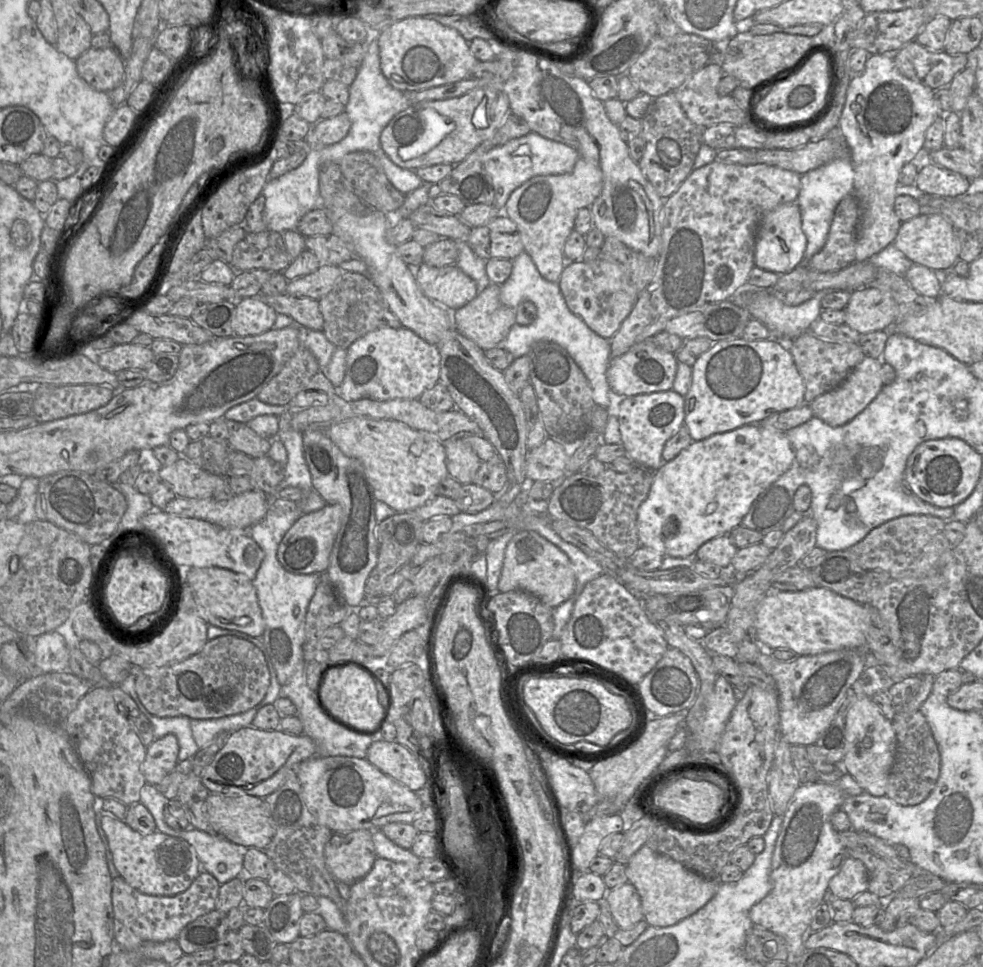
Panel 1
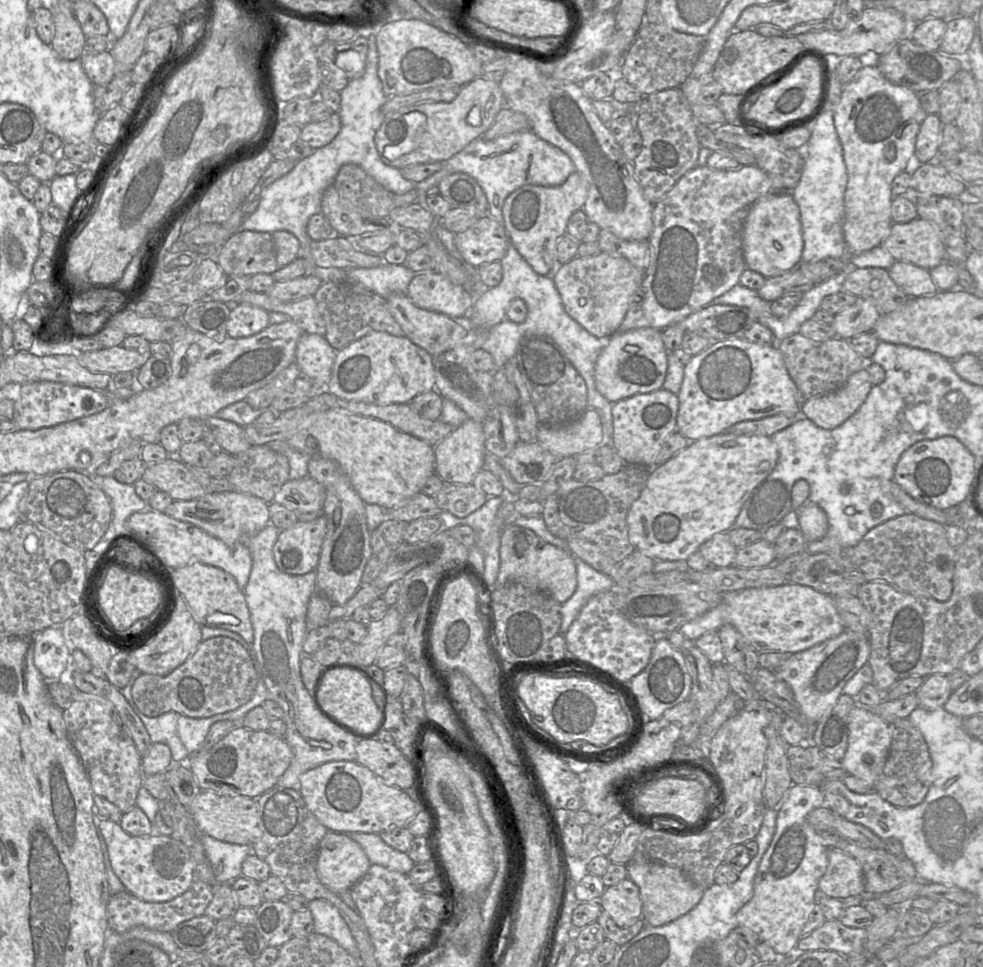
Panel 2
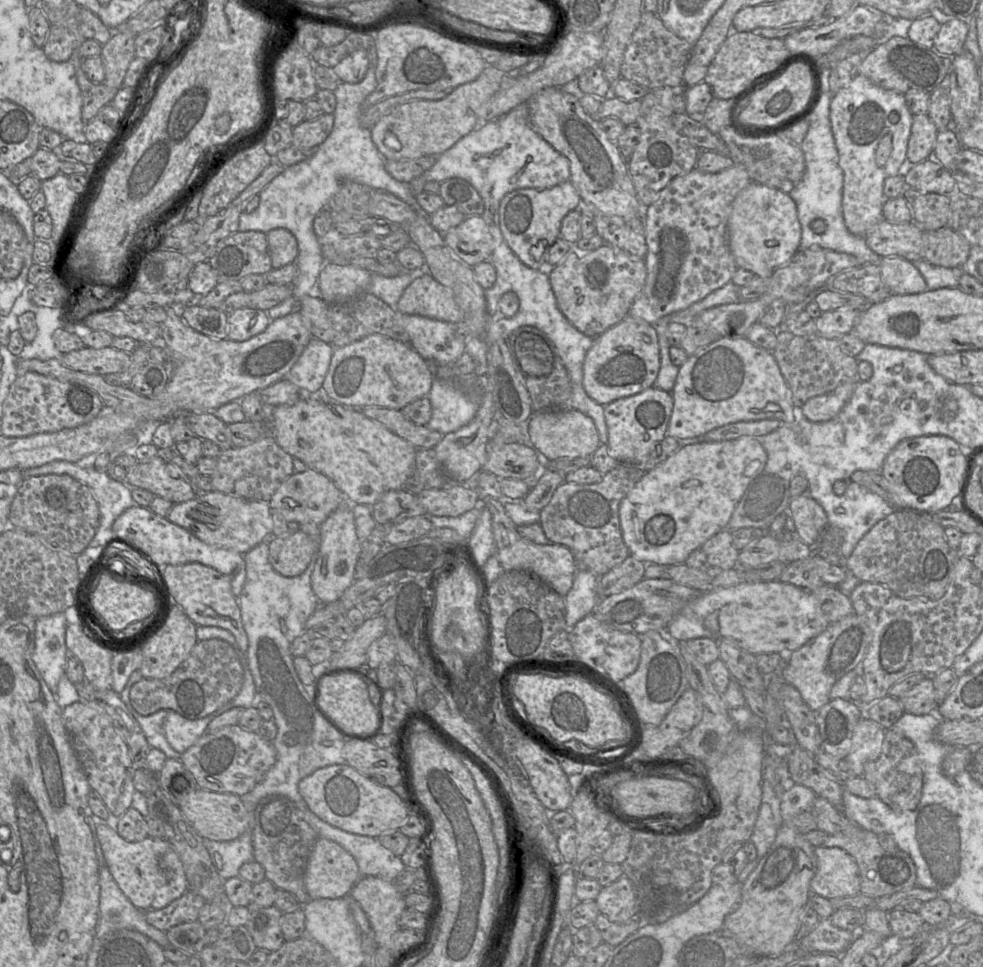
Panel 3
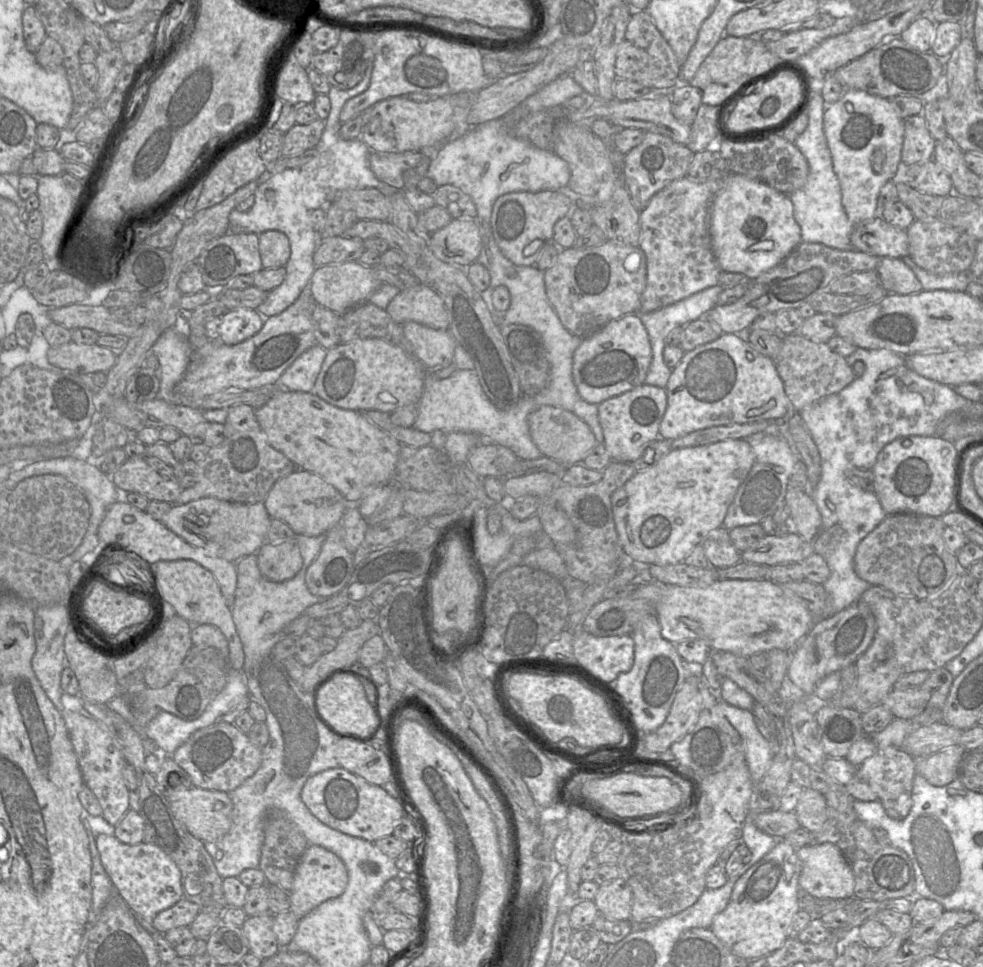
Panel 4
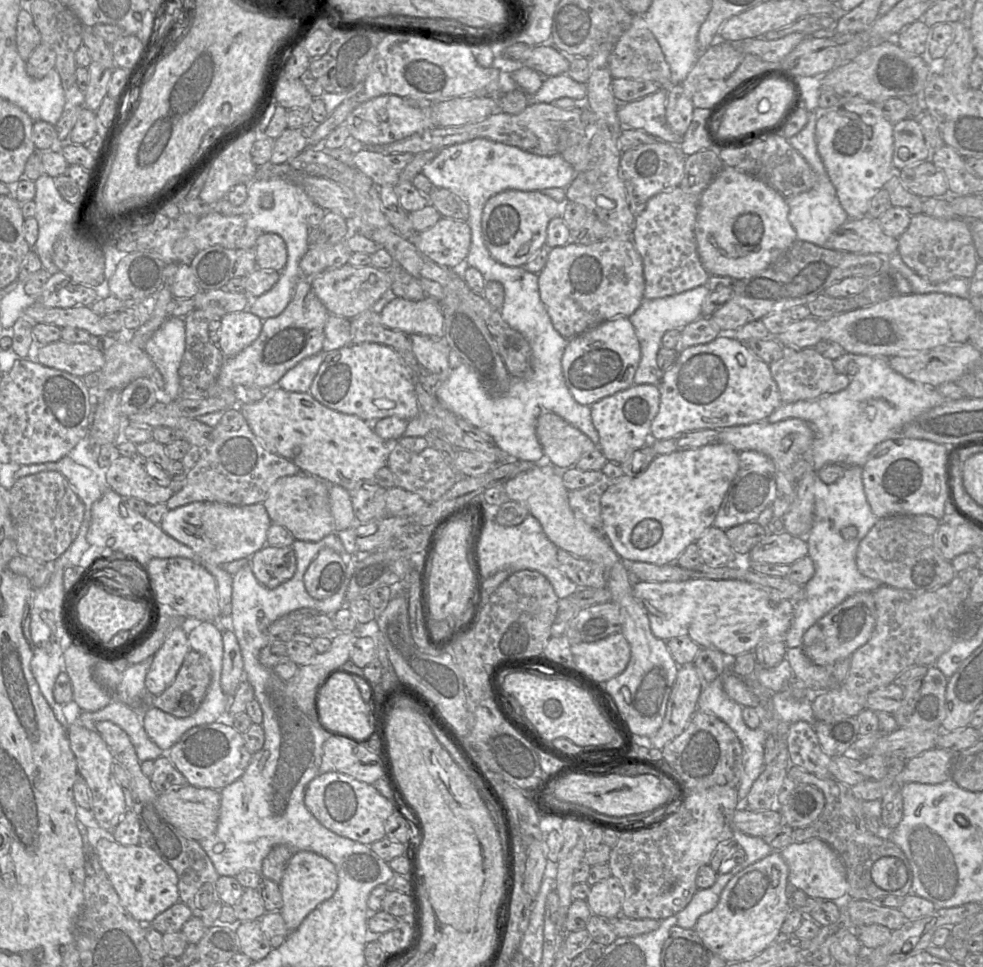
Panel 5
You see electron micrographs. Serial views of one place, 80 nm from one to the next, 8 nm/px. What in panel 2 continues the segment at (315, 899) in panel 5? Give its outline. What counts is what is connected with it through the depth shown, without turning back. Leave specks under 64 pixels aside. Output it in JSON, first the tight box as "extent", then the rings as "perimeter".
{"extent":[319,831,371,894],"perimeter":[[[329,831],[319,844],[319,879],[336,894],[350,890],[370,866],[371,862],[362,847],[348,834]]]}

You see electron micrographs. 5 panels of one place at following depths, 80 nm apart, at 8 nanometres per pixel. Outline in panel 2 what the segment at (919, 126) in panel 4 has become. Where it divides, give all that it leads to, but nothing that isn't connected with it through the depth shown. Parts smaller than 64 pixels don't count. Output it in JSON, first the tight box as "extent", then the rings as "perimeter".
{"extent":[914,115,943,164],"perimeter":[[[927,115],[922,122],[915,142],[914,155],[927,164],[939,154],[943,124],[938,115]]]}

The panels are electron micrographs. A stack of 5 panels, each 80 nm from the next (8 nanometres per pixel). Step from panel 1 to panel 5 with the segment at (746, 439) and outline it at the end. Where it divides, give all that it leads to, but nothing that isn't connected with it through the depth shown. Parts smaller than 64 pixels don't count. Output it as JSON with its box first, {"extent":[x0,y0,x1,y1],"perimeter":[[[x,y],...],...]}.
{"extent":[601,443,739,565],"perimeter":[[[711,443],[700,448],[657,455],[639,475],[623,475],[601,497],[603,535],[627,563],[657,565],[676,563],[681,553],[711,526],[739,469],[739,453],[728,444]]]}

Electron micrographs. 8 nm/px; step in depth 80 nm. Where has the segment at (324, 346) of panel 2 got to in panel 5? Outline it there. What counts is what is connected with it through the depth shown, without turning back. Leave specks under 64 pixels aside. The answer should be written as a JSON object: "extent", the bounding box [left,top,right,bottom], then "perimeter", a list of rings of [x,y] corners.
{"extent":[277,352,325,392],"perimeter":[[[321,352],[301,360],[282,376],[277,387],[289,392],[309,392],[324,358],[325,353]]]}

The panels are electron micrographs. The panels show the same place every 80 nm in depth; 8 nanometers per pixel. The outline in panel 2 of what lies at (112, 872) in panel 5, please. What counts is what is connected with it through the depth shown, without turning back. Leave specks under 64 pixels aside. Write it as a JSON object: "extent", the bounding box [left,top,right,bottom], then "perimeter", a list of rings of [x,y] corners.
{"extent":[99,818,195,902],"perimeter":[[[101,818],[99,828],[107,844],[109,859],[125,890],[145,902],[167,902],[185,893],[195,881],[195,861],[189,849],[170,836],[132,836],[118,822]]]}

